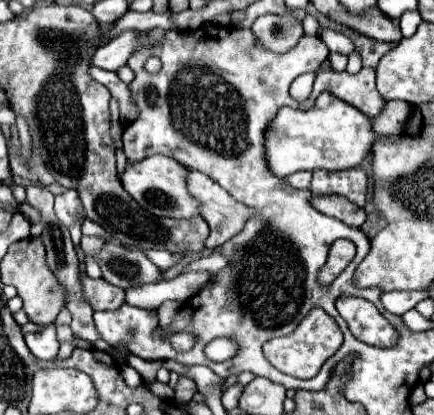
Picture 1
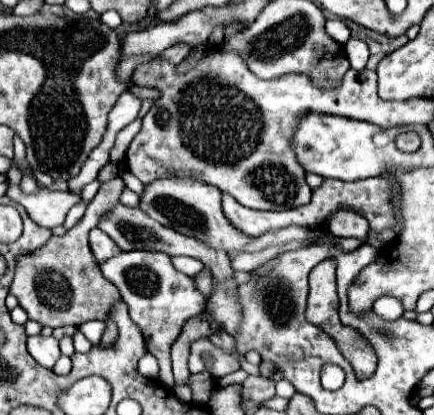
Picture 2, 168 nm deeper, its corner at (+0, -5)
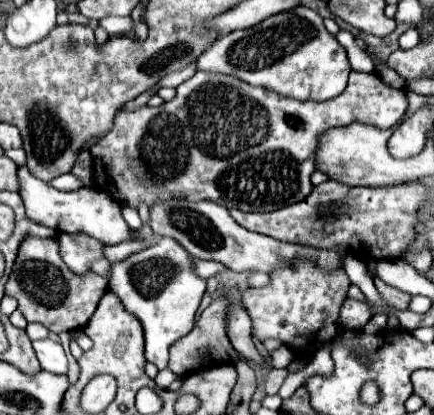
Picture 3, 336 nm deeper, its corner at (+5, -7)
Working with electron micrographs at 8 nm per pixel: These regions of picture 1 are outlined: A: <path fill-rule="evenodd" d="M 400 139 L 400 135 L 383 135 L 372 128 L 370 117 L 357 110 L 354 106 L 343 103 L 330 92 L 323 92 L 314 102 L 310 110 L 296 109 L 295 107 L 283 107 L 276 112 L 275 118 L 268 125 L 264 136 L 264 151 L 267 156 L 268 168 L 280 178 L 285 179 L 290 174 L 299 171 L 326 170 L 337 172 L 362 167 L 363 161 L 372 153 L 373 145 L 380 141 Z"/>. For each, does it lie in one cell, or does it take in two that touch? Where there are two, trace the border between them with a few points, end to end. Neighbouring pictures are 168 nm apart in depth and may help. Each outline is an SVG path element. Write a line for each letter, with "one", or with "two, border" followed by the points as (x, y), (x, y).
A: one

